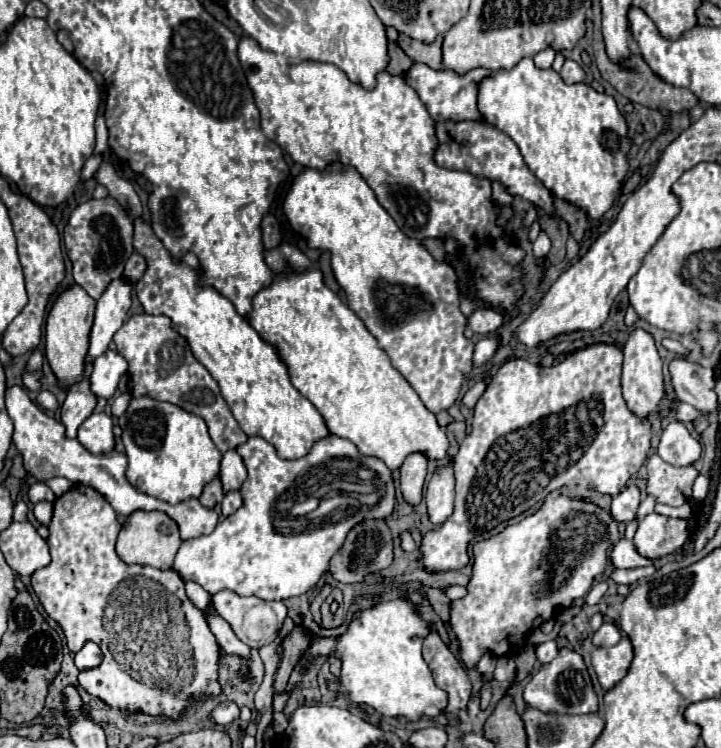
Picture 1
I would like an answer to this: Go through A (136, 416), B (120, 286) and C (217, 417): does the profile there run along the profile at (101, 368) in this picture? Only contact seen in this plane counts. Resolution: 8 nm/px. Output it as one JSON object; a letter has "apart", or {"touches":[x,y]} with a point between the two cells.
{"A":"apart","B":{"touches":[98,356]},"C":{"touches":[123,358]}}

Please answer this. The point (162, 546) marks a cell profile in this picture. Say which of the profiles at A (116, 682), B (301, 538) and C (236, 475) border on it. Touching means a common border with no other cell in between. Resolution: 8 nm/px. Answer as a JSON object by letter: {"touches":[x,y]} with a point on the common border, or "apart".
{"A":{"touches":[134,563]},"B":{"touches":[176,554]},"C":"apart"}

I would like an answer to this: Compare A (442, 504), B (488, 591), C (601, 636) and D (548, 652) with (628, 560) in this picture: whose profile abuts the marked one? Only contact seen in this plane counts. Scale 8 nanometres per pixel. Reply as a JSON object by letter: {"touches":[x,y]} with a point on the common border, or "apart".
{"A":"apart","B":{"touches":[612,547]},"C":"apart","D":"apart"}

